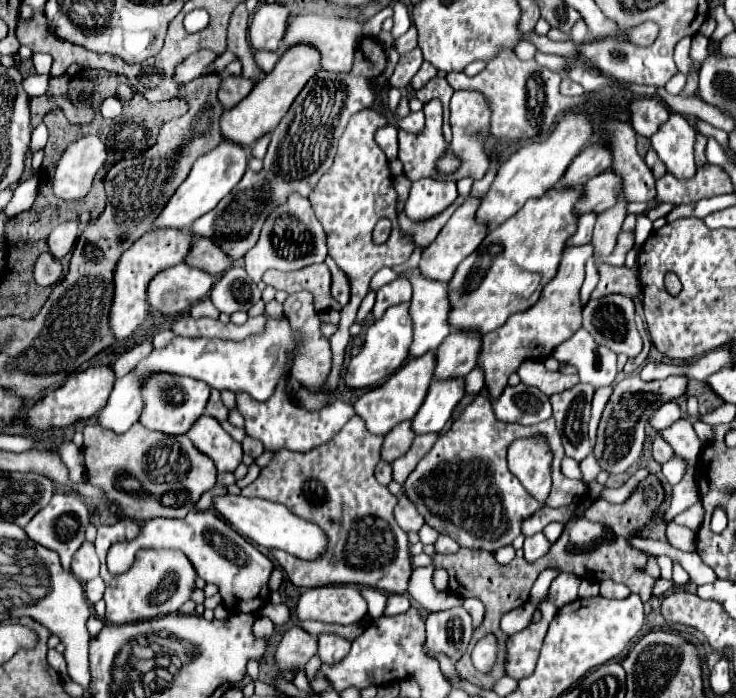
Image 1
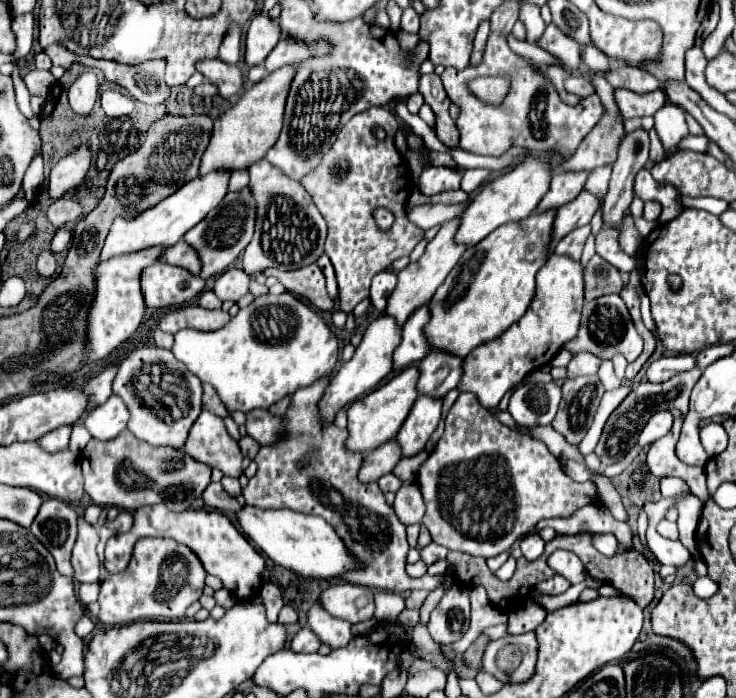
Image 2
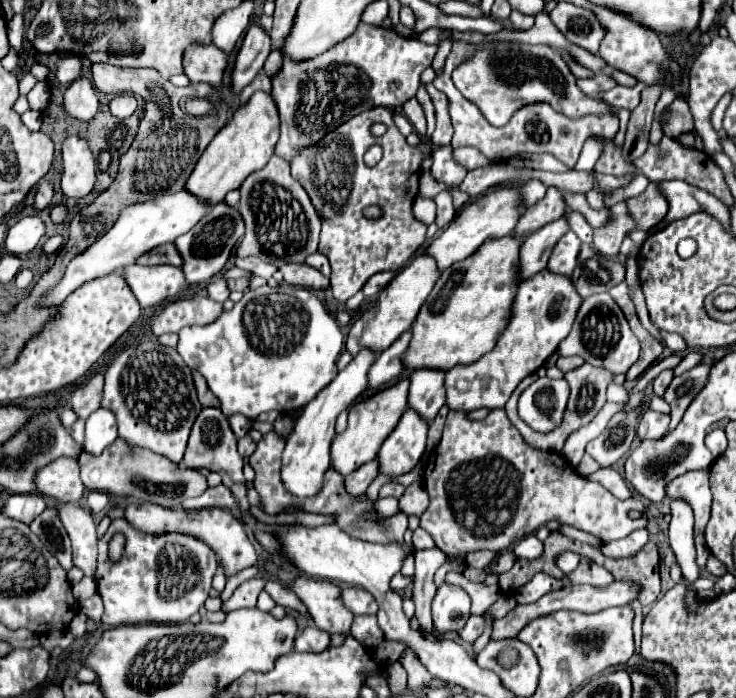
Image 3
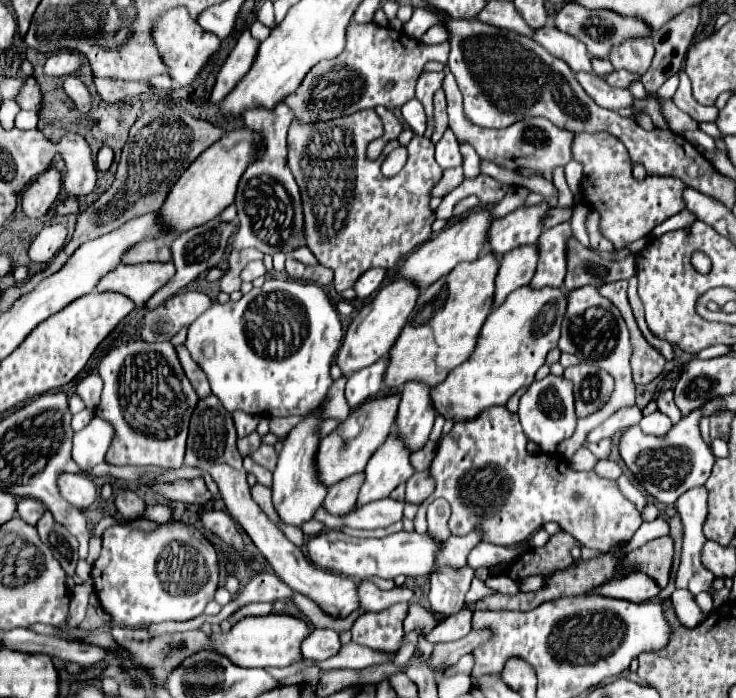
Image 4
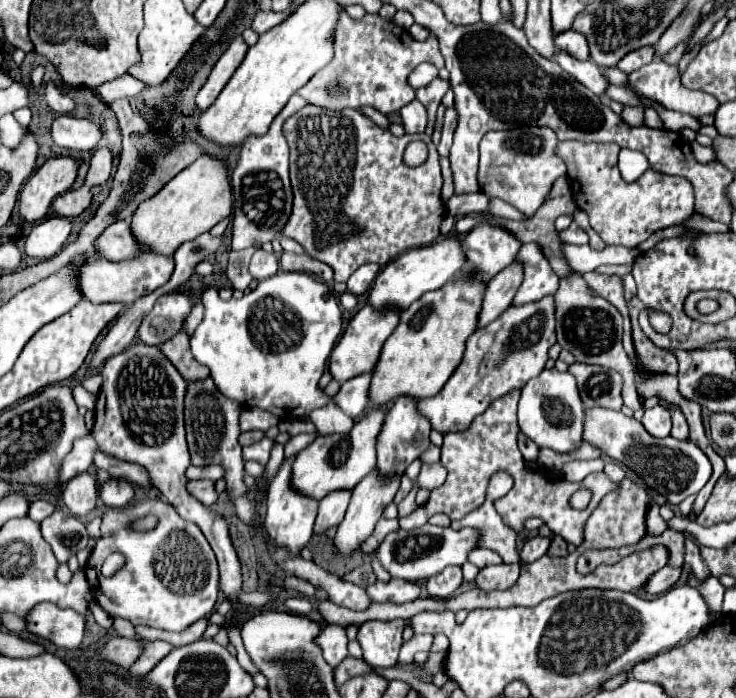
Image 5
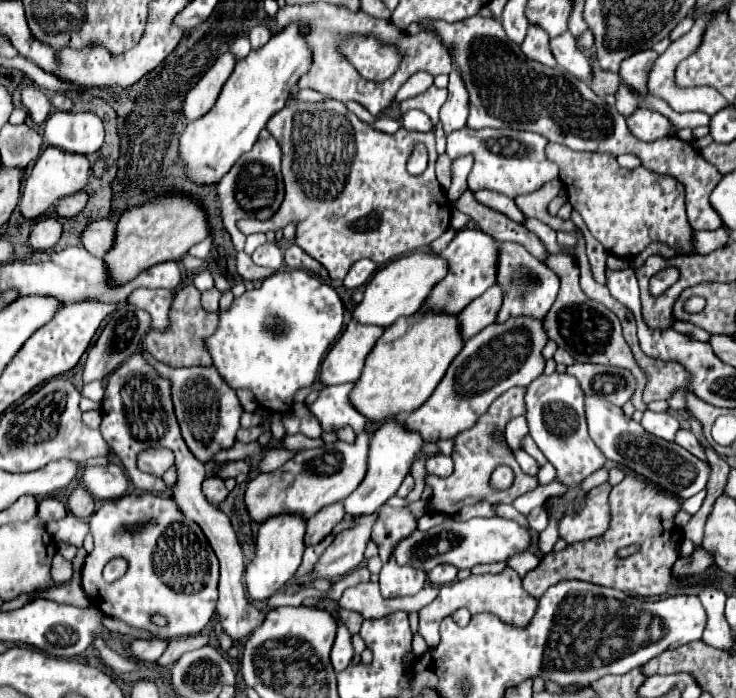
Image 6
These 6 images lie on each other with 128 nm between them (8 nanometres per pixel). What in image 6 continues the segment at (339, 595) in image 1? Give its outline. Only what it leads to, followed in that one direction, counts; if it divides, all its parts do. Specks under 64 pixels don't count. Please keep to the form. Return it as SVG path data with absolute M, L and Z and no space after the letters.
M396 560L384 562L380 570L380 592L384 598L412 596L426 584L426 574L408 566L398 566Z

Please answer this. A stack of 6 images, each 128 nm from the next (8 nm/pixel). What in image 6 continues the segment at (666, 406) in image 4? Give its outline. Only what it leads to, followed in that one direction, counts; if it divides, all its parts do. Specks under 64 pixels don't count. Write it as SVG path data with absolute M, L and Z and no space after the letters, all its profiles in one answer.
M680 428L680 430L676 432L676 438L674 438L674 442L676 442L676 444L680 444L682 448L690 450L694 456L700 456L702 460L706 460L706 456L704 456L704 450L702 450L700 442L696 440L696 436L694 436L690 430L684 430L684 428Z

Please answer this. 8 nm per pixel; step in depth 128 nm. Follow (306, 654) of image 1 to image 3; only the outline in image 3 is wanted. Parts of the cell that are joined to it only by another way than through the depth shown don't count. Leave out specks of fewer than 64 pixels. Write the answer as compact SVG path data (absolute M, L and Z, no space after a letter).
M304 628L296 640L294 640L294 650L296 652L324 652L330 644L330 636L326 632L320 632L318 628Z

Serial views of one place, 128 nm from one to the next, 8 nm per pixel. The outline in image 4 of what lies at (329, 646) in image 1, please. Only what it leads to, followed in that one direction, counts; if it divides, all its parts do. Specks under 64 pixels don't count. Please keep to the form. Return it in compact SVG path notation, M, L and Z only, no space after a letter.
M208 396L198 402L196 412L190 420L190 434L188 434L188 448L184 466L202 468L208 472L214 482L220 488L220 496L230 512L230 516L246 530L246 534L252 538L256 548L266 556L270 566L274 568L276 576L288 584L294 592L304 594L306 598L314 600L320 610L334 618L346 618L354 610L358 610L358 596L356 596L356 582L350 578L340 578L328 570L320 570L308 562L304 552L294 546L274 522L268 520L268 516L262 512L262 508L252 500L250 486L246 482L246 470L243 466L243 457L236 448L236 428L232 422L230 412L224 412L224 406L216 396Z

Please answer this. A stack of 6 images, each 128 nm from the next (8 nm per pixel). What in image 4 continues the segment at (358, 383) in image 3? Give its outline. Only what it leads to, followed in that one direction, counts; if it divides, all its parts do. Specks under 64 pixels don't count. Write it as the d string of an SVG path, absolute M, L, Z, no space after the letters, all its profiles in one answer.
M318 406L310 410L302 422L298 422L288 436L284 438L284 448L278 458L278 466L274 470L274 484L272 484L272 500L278 516L286 524L300 526L306 520L310 520L318 506L322 506L326 498L326 486L320 482L318 470L316 470L316 454L320 446L320 424L324 422L324 406Z

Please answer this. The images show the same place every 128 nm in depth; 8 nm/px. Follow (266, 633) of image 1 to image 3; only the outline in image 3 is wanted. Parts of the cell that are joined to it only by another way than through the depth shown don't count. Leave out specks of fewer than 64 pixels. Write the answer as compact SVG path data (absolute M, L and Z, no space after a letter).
M266 582L266 586L264 586L264 590L272 596L272 600L278 604L278 606L284 606L284 608L292 608L292 610L300 610L306 618L308 618L308 614L304 612L304 608L302 608L302 602L298 600L298 596L292 592L292 590L288 590L286 586L282 586L280 582Z

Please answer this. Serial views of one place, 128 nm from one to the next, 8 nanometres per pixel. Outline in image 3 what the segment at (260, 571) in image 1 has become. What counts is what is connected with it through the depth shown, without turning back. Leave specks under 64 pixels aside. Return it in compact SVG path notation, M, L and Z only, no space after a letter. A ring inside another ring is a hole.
M140 502L140 504L130 504L126 506L126 520L140 532L146 534L168 534L168 532L178 532L178 534L186 534L186 536L194 536L198 540L202 540L204 544L208 544L216 556L218 556L218 566L224 572L226 578L236 576L238 572L242 572L244 568L250 568L256 564L258 556L256 550L252 546L252 542L248 540L242 522L238 518L234 518L234 514L230 510L222 510L222 508L204 508L204 510L168 510L150 502ZM116 534L116 536L110 540L110 544L108 544L108 558L110 558L112 562L118 562L122 554L124 554L124 536L122 536L122 534Z

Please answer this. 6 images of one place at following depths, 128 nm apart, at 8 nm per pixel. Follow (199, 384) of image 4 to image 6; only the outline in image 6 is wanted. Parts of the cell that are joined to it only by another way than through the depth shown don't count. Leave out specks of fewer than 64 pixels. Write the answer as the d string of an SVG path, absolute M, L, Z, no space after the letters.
M186 286L176 292L174 304L172 304L172 324L168 332L148 332L142 350L150 352L156 360L174 366L174 368L190 368L190 366L212 366L212 358L204 352L204 336L216 328L216 314L208 314L200 306L200 292L194 286Z

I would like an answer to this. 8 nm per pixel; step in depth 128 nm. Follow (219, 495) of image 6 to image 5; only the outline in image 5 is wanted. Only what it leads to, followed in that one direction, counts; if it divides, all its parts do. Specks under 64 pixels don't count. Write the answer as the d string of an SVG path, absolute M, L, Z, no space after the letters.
M192 480L192 482L188 482L186 488L188 488L188 492L190 492L198 502L202 502L204 506L214 504L216 498L218 498L212 480Z

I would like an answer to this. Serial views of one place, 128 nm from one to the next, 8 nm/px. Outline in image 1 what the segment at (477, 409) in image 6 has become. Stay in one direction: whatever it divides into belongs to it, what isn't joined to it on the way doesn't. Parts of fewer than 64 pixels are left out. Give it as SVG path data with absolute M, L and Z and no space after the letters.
M592 244L566 248L562 254L562 264L556 272L556 278L552 278L552 282L544 288L540 300L528 310L512 314L512 318L508 318L508 322L502 328L488 332L484 336L478 366L484 368L490 396L498 396L500 390L504 390L508 376L516 372L524 360L532 358L542 362L542 358L548 358L560 342L568 340L582 326L580 286L584 282L584 266L590 256L592 256Z

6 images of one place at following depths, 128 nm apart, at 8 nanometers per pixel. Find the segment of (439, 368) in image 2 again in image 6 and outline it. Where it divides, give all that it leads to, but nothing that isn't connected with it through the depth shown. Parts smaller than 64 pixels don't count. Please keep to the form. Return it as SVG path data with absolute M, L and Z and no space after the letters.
M390 418L386 420L370 438L370 454L368 454L368 472L366 478L362 480L360 488L356 488L356 492L352 492L352 496L348 496L344 500L344 510L346 516L354 518L360 514L372 514L376 512L390 496L396 494L396 490L400 488L404 476L410 472L410 464L416 458L416 454L422 450L424 440L418 432L408 430L400 420Z

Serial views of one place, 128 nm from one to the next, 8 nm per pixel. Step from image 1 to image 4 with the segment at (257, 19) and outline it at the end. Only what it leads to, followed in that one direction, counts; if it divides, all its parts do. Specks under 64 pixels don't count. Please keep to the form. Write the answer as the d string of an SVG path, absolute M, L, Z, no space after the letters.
M244 30L234 46L234 50L230 52L230 56L226 58L222 70L218 72L216 78L216 86L210 94L210 100L220 104L232 90L234 86L250 72L254 60L256 60L256 52L258 52L260 42L250 34L250 30Z

